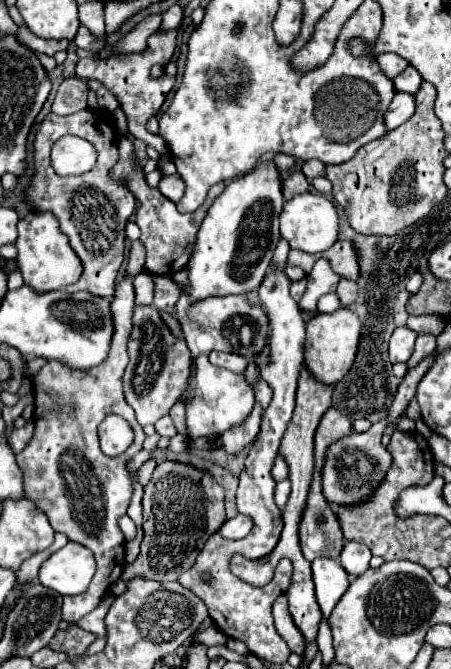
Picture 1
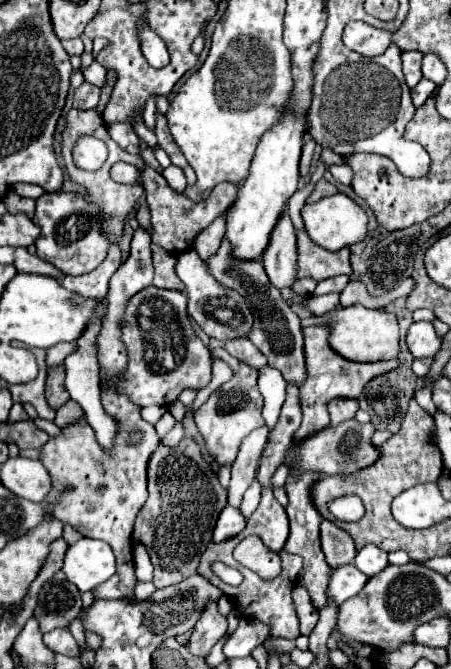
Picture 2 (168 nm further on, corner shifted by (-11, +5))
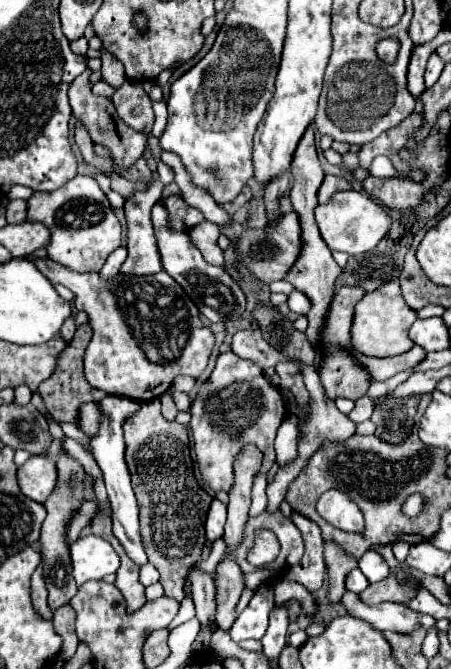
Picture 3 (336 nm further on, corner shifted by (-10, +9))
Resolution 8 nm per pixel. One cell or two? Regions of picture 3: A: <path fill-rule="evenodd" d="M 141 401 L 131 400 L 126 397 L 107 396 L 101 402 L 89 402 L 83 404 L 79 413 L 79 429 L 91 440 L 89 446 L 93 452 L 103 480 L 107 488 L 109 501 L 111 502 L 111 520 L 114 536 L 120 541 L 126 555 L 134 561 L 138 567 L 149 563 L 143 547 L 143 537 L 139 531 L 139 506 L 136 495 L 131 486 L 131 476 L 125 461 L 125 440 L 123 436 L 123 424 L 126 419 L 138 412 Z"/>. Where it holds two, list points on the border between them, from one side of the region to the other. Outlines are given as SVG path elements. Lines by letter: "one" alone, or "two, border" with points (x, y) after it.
A: two, border (99, 403), (101, 420), (92, 439)

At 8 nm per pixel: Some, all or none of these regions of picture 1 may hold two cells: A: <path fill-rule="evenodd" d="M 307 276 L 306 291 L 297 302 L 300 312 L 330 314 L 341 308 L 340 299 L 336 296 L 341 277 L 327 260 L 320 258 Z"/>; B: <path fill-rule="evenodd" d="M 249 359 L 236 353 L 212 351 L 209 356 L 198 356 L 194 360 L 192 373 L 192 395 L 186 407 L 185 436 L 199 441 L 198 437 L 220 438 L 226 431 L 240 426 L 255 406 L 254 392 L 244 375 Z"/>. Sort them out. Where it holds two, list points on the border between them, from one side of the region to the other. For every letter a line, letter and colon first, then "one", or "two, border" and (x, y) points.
A: two, border (335, 292), (324, 294), (317, 301), (317, 310)
B: two, border (209, 356), (208, 359), (213, 364), (243, 374)

